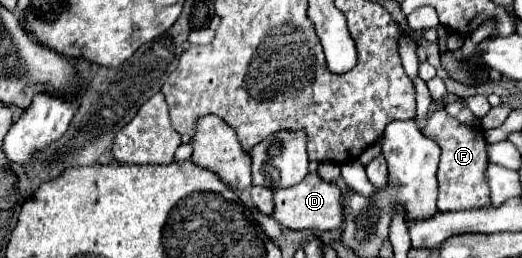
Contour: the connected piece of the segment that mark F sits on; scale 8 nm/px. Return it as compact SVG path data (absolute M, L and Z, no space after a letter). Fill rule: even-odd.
M440 109L428 117L428 123L422 129L422 133L426 137L434 139L442 149L440 167L436 173L438 210L442 212L462 211L490 205L490 193L488 193L488 185L484 181L484 169L488 165L488 155L484 149L486 147L484 135L480 131L474 131L474 129L458 123L454 117L446 115L444 109Z

